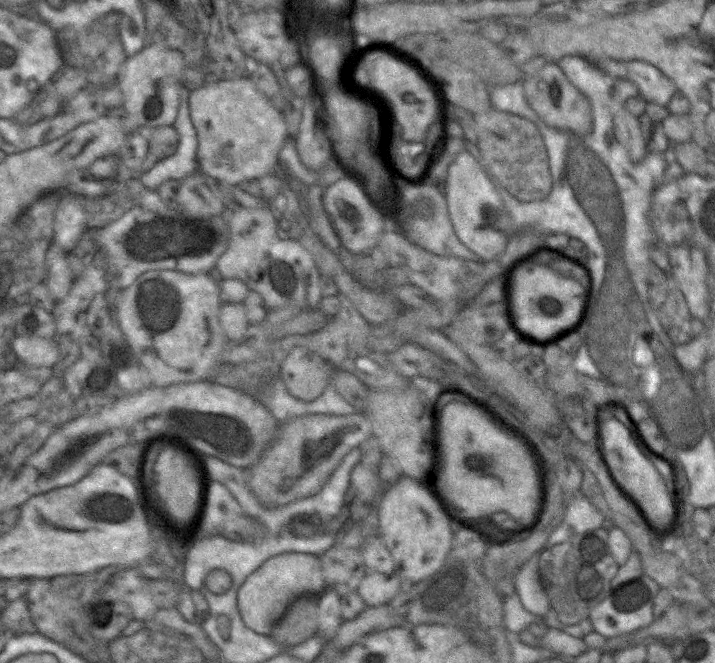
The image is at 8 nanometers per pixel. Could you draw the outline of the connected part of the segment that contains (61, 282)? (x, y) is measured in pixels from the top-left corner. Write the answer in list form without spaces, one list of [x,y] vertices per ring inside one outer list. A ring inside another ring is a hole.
[[[54,242],[50,245],[46,254],[46,278],[54,300],[62,300],[70,291],[74,276],[68,262],[68,254],[59,248]]]

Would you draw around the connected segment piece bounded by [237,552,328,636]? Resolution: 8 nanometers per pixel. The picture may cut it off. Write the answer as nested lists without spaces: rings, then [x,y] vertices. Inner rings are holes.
[[[299,552],[279,554],[265,561],[239,588],[238,610],[248,628],[256,633],[270,636],[274,625],[297,597],[319,595],[327,587],[319,556]]]

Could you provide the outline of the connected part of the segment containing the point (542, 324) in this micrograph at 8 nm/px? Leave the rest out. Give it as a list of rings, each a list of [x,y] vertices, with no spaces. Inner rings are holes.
[[[534,262],[523,264],[513,281],[513,309],[517,325],[536,338],[552,338],[560,331],[577,324],[582,316],[584,285]]]

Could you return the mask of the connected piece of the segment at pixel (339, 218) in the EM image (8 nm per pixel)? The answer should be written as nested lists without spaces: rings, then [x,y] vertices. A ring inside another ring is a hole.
[[[348,176],[324,189],[323,205],[342,245],[353,254],[377,246],[387,230],[389,222],[369,204],[368,197],[358,182]]]

